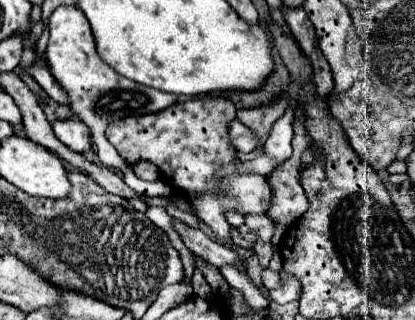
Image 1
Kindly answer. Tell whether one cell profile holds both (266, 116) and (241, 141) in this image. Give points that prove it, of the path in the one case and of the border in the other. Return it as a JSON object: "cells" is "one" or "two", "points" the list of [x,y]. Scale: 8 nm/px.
{"cells":"two","points":[[236,120],[240,120],[240,123],[248,126],[248,129],[253,130],[255,133],[258,140],[255,149]]}

